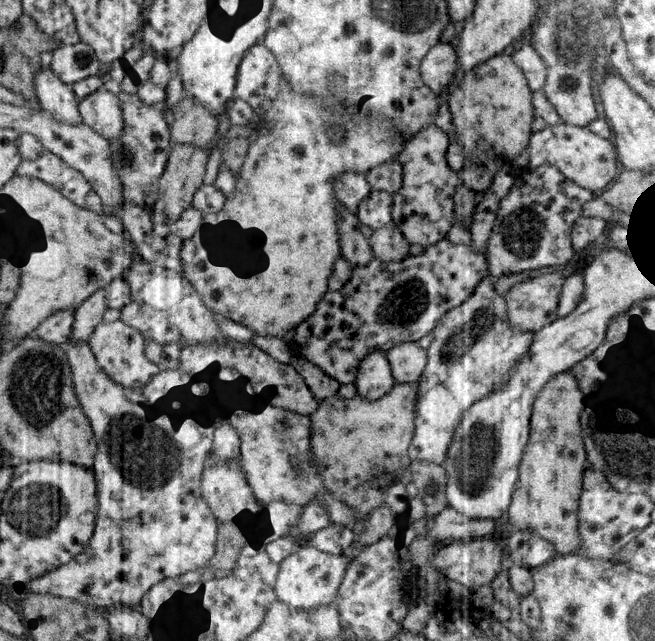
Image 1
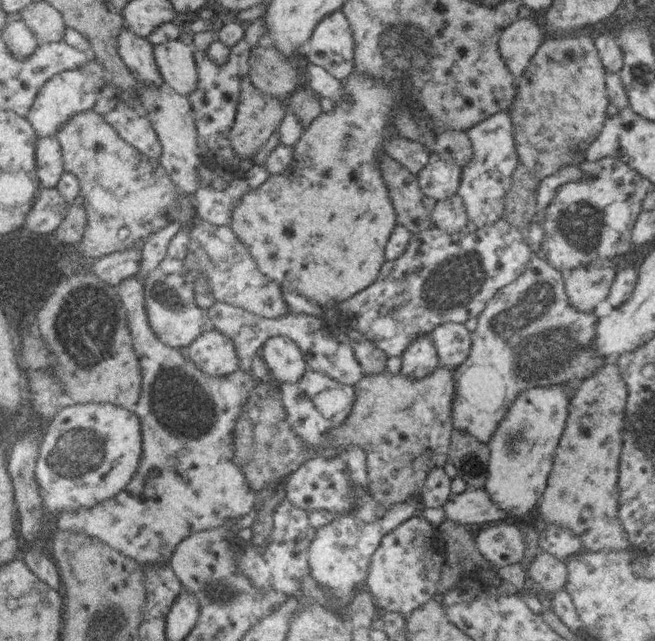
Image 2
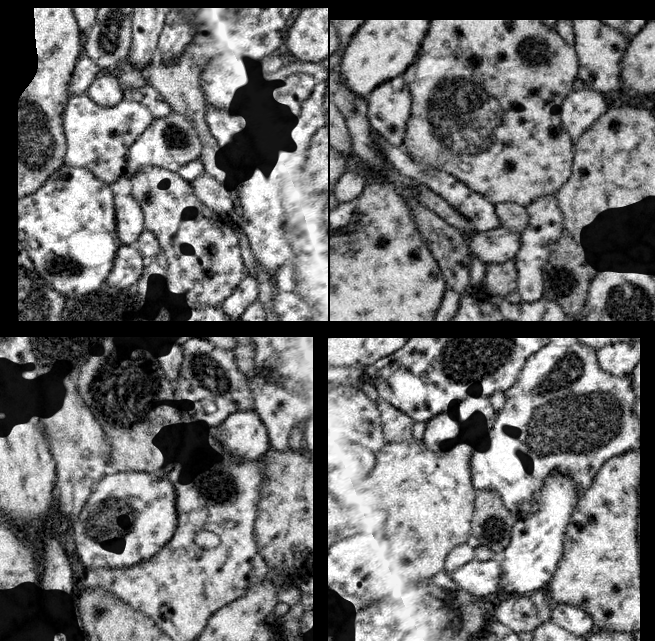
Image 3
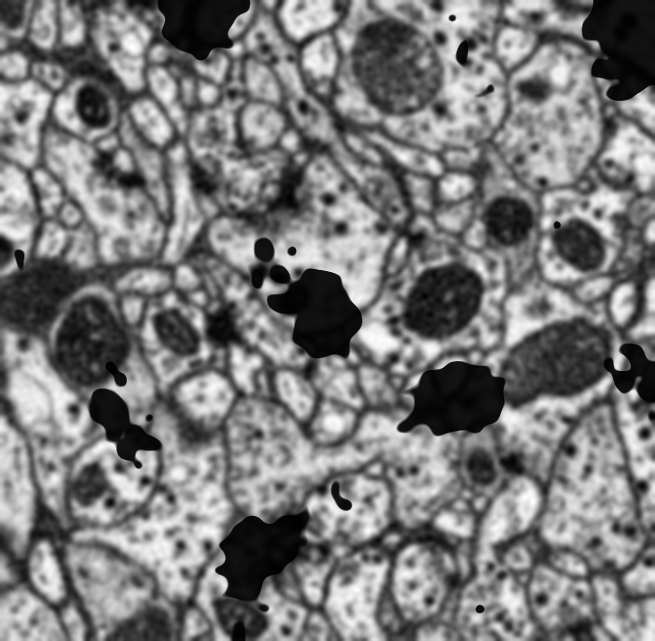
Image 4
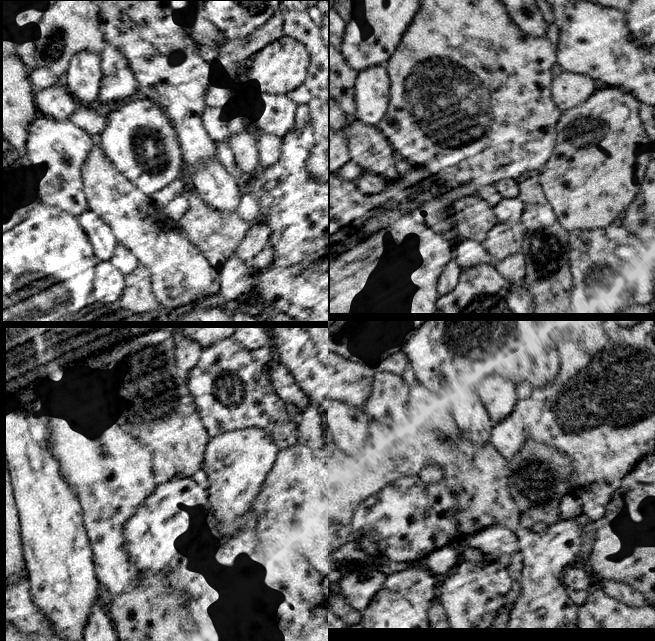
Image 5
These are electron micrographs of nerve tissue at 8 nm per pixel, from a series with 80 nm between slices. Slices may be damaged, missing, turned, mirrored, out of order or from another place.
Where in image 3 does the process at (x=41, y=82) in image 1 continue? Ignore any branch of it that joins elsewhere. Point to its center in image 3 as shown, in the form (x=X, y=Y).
(x=224, y=126)

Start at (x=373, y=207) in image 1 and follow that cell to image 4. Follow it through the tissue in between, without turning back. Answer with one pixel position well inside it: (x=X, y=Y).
(x=454, y=187)

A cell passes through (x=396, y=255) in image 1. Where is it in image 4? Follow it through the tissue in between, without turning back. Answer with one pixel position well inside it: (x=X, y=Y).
(x=453, y=219)

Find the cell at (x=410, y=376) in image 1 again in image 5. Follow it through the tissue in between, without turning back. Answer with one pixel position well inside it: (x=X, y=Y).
(x=499, y=399)

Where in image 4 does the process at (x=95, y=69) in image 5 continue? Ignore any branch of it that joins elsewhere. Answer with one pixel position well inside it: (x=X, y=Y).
(x=43, y=32)

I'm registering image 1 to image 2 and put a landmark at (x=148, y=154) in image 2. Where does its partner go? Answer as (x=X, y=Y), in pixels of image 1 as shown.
(x=84, y=204)

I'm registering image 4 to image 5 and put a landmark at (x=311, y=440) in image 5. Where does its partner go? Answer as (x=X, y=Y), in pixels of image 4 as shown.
(x=263, y=394)

